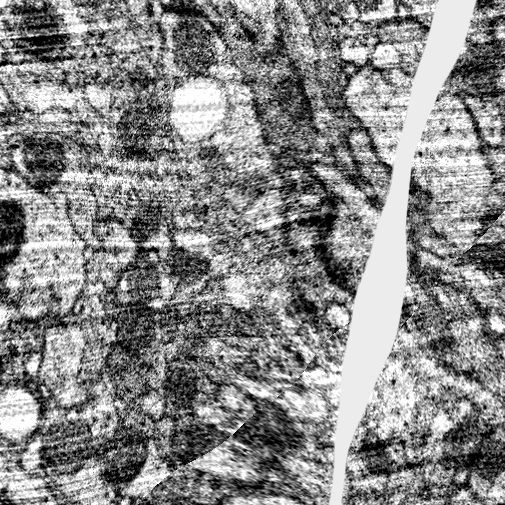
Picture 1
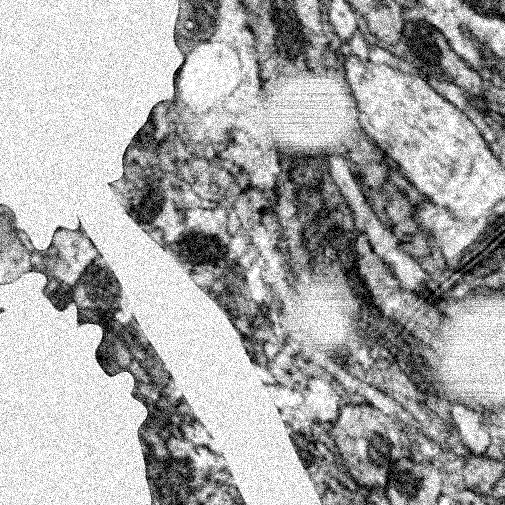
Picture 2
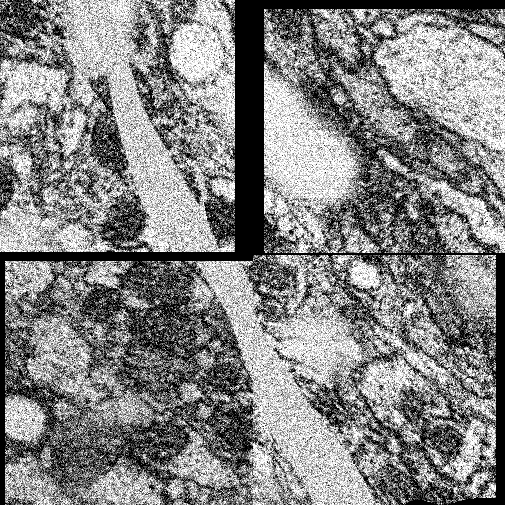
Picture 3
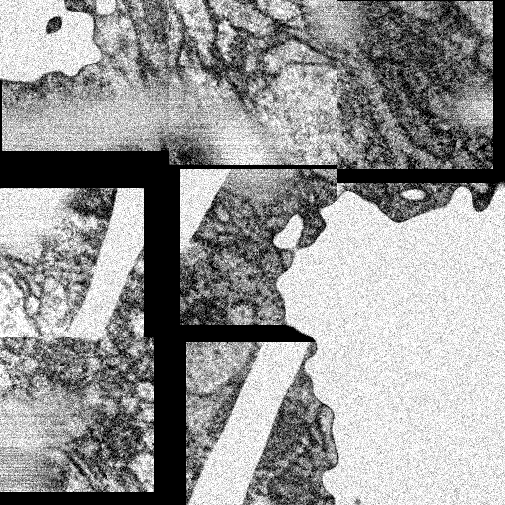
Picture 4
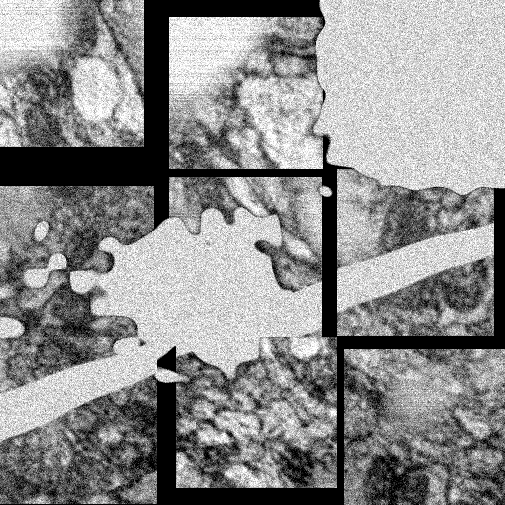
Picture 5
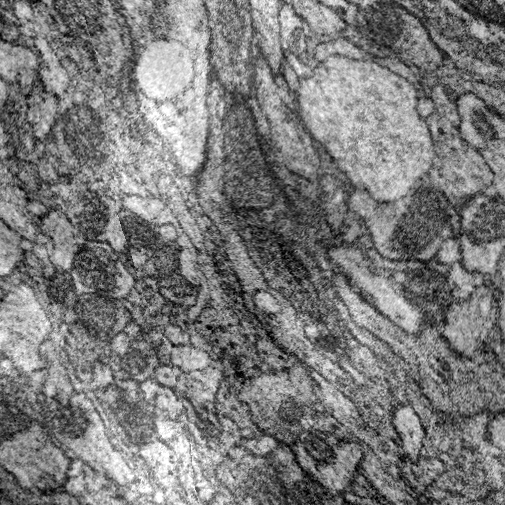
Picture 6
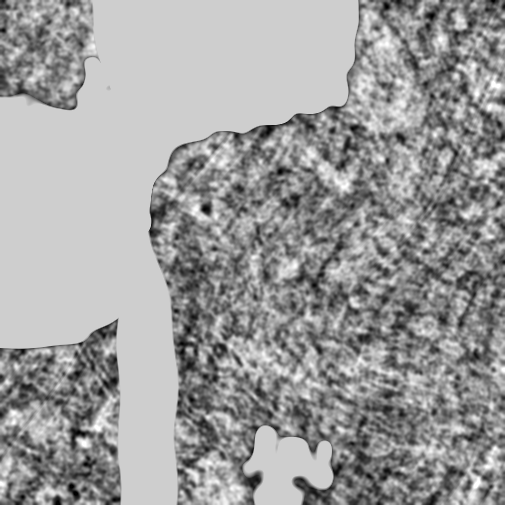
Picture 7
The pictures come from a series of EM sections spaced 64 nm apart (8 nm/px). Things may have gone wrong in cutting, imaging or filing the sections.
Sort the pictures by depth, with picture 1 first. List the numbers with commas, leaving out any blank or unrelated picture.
1, 7, 5, 2, 3, 6, 4

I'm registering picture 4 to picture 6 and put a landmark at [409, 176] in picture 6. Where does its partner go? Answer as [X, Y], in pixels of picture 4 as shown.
[227, 367]

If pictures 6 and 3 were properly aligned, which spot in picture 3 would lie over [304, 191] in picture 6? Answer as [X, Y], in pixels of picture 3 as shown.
[403, 148]

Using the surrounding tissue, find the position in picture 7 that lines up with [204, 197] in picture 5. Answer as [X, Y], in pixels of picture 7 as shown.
[259, 161]

